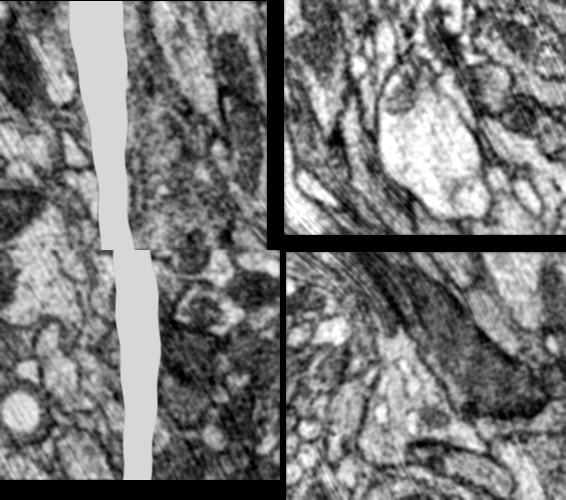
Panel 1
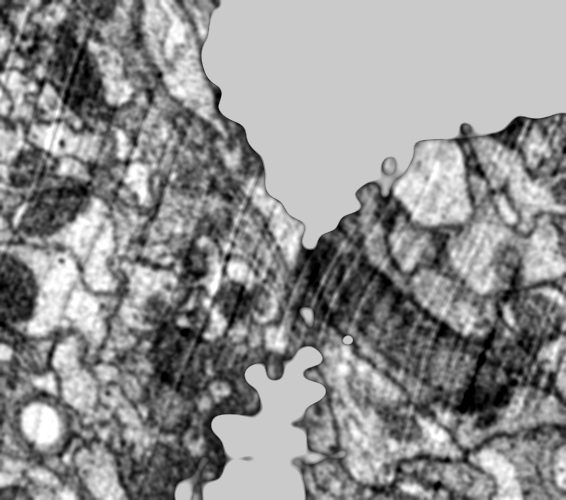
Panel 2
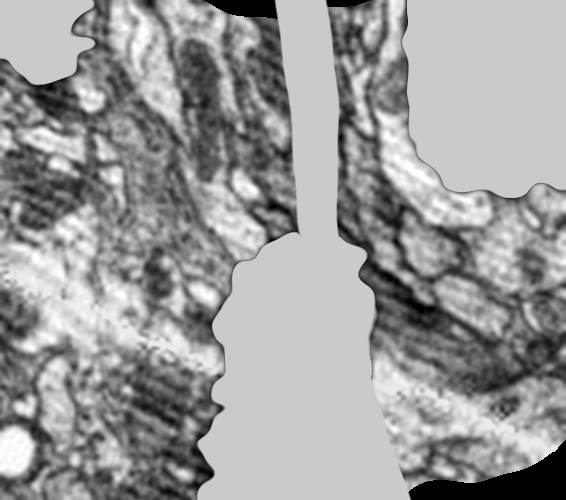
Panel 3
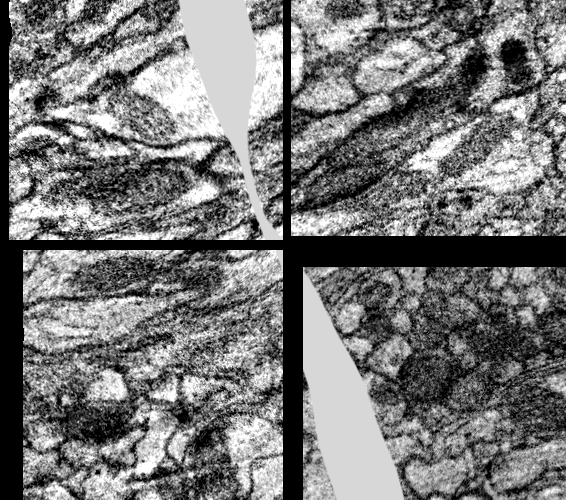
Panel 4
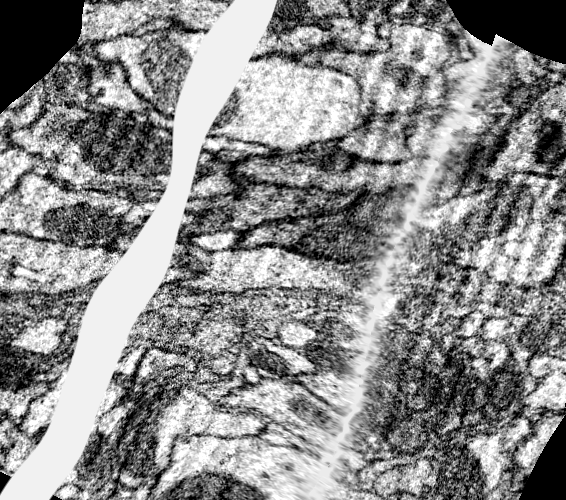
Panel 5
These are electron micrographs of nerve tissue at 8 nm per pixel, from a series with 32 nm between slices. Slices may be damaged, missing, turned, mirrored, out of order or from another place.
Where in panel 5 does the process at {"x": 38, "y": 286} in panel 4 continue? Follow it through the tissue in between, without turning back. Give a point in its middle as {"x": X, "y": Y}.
{"x": 41, "y": 208}

